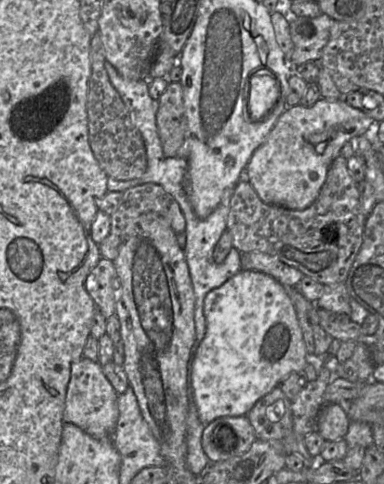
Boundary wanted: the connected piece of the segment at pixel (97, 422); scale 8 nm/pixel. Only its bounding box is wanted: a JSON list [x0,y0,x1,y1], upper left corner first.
[64,357,118,441]

